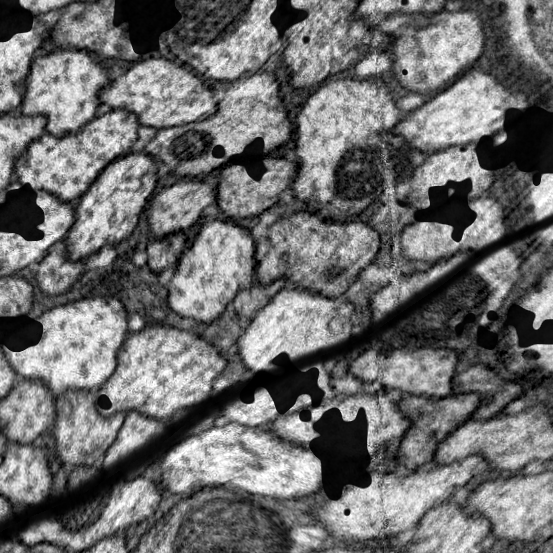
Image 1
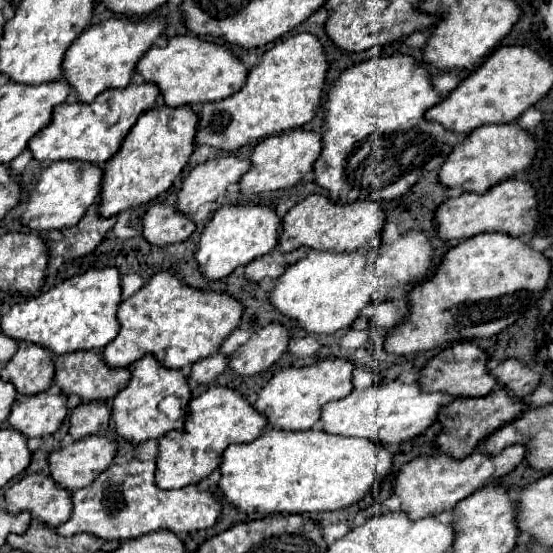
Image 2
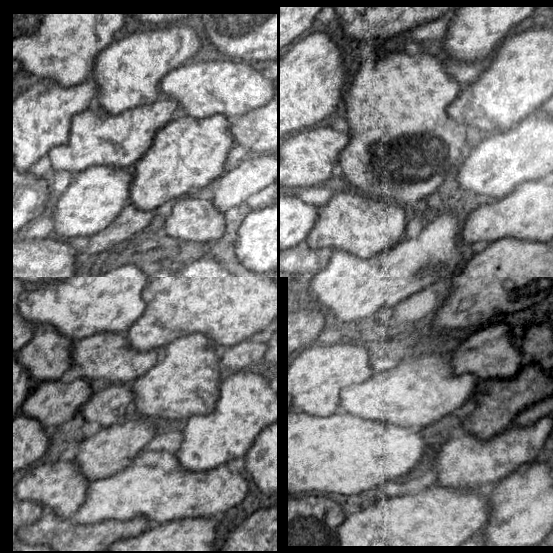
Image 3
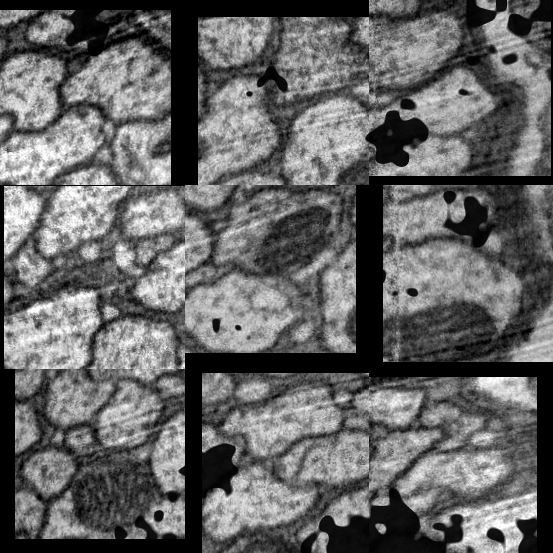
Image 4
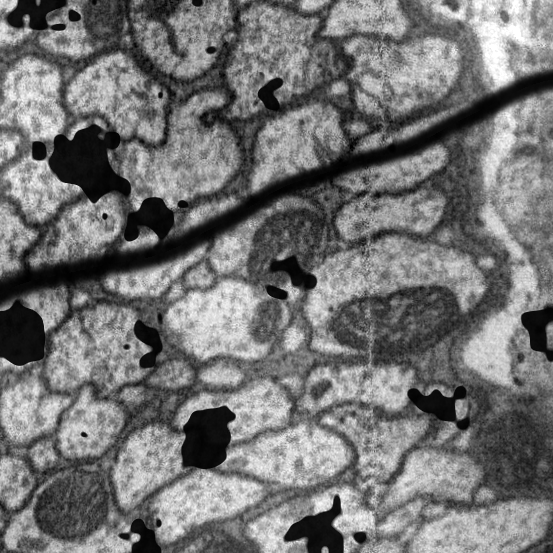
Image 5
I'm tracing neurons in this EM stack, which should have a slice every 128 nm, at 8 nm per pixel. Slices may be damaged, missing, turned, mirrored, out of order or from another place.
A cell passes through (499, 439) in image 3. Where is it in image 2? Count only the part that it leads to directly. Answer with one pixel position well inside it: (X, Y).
(431, 485)

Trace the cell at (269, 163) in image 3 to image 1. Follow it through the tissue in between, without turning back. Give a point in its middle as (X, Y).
(178, 207)

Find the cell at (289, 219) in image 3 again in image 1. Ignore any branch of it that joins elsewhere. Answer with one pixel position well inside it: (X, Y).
(225, 256)

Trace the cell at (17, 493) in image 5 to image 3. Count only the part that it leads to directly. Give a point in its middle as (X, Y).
(103, 455)

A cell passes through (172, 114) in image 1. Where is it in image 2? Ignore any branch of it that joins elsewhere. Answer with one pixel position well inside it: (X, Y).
(191, 72)

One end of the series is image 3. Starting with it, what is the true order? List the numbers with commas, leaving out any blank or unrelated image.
3, 2, 1, 4, 5

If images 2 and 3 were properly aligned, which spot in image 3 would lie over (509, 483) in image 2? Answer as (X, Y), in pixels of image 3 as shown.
(525, 476)

